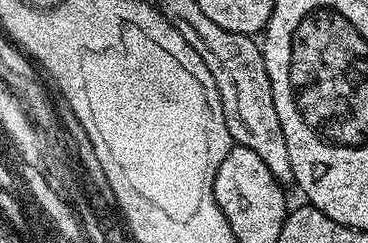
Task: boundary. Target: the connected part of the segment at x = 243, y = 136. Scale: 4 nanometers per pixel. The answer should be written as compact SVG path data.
M262 48L251 49L251 61L206 61L205 67L209 67L213 83L217 83L225 127L229 127L232 142L257 151L279 182L294 182L289 147L285 147L285 131L281 131L281 119L277 119L277 107L273 107L273 87L265 71Z

